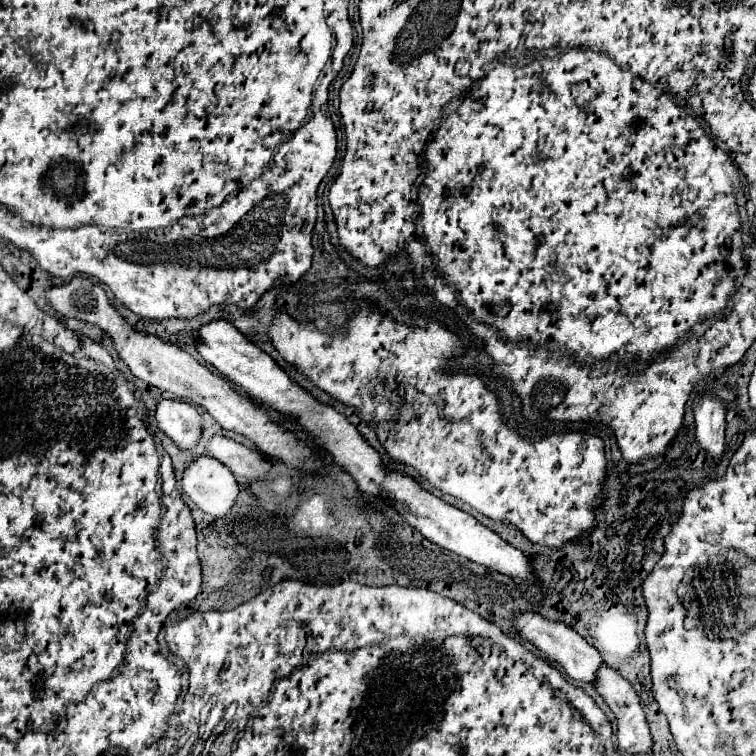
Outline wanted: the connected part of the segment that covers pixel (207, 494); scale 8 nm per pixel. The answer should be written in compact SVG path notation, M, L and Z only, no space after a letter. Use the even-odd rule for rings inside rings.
M199 456L189 462L181 486L203 512L215 518L225 516L239 494L235 476L211 456Z

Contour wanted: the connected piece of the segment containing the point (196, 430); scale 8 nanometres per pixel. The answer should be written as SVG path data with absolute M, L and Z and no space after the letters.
M159 398L155 406L155 420L157 428L173 438L179 448L193 448L201 436L201 416L187 402Z

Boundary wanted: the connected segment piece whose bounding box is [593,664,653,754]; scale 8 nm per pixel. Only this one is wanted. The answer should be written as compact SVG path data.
M605 664L603 668L599 668L599 676L595 676L593 688L601 694L601 698L607 702L607 706L613 710L613 714L617 718L619 750L625 750L629 754L649 754L653 740L651 740L649 726L647 726L647 720L645 720L645 714L643 714L643 708L641 708L641 700L635 694L633 686L619 672L615 672L611 666Z

